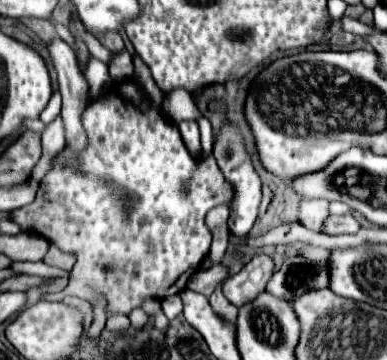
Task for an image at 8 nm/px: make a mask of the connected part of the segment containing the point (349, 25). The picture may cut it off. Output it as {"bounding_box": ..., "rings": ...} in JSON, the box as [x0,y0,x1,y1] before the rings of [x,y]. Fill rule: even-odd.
{"bounding_box":[341,16,369,36],"rings":[[[343,16],[343,18],[341,18],[341,28],[343,28],[345,32],[359,34],[359,36],[363,36],[363,34],[369,32],[369,26],[365,26],[363,22],[359,22],[359,20],[355,20],[355,18],[349,18],[349,16]]]}

